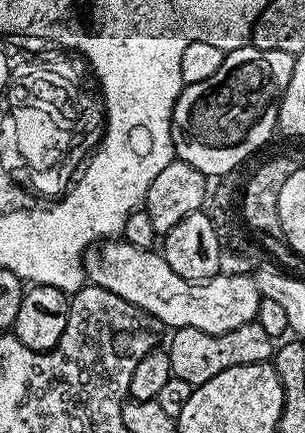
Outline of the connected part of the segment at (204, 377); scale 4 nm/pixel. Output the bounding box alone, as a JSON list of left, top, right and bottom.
[167,323,275,385]

